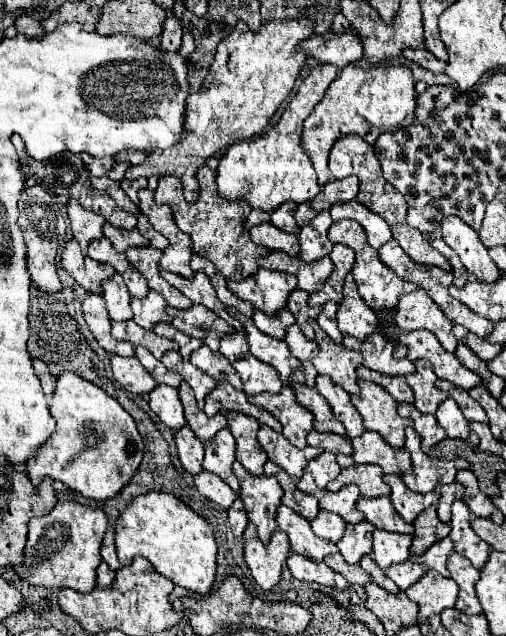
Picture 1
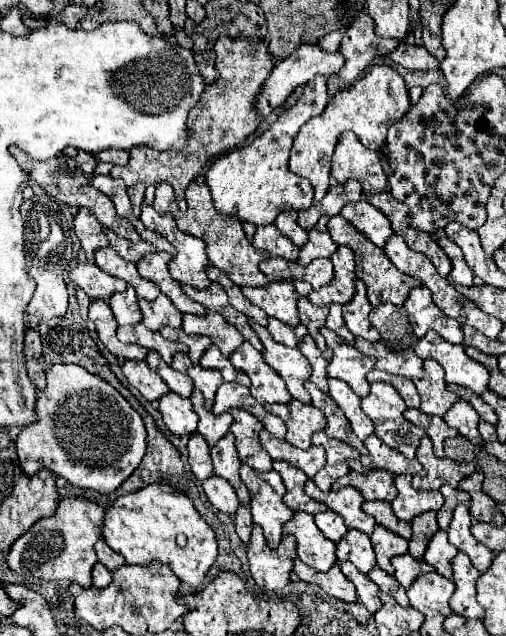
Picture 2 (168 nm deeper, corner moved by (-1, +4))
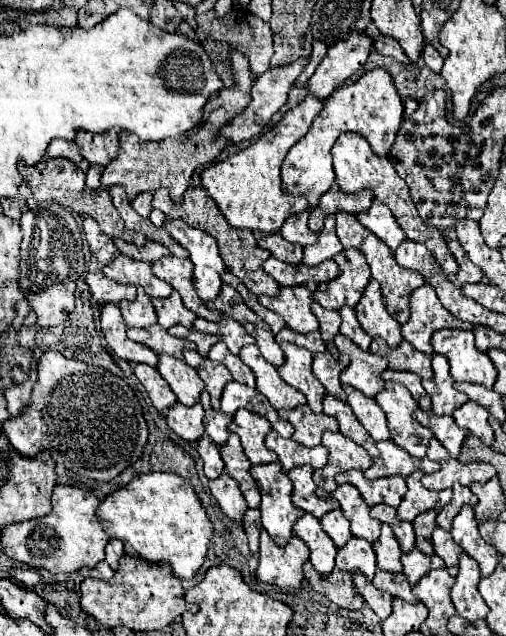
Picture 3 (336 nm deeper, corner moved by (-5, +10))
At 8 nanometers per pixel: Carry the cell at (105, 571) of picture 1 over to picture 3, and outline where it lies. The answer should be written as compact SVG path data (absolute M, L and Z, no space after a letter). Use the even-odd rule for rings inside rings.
M103 560L97 568L93 568L93 570L81 570L81 574L83 576L93 576L93 578L101 578L101 580L111 580L113 578L113 570L111 570L111 566Z

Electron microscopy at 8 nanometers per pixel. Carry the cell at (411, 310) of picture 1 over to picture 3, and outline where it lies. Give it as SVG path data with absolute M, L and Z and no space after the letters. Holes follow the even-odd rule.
M423 284L411 294L411 318L407 324L401 326L401 334L417 350L429 354L431 334L443 328L471 330L473 324L461 322L453 314L449 314L445 306L439 302L435 288L431 284Z

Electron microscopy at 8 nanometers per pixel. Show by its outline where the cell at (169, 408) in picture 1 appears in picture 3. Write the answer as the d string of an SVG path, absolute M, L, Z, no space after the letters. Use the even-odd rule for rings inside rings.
M197 402L193 406L185 404L173 404L167 412L167 424L169 428L181 436L183 440L199 440L205 434L203 428L203 406Z

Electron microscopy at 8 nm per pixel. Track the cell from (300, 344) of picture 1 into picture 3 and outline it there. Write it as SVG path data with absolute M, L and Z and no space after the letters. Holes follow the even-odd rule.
M317 352L313 356L313 374L315 374L315 378L325 386L325 390L329 394L333 394L339 400L345 400L345 392L341 388L339 374L347 364L349 364L349 358L345 354L341 354L339 360L335 360L329 352Z

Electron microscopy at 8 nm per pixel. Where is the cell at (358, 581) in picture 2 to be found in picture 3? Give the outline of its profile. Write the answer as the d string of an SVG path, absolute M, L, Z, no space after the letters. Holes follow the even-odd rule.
M361 572L353 574L353 582L355 582L359 594L365 598L365 602L373 608L373 612L381 620L385 620L391 614L391 600L393 600L393 596L389 596L389 592L377 590L369 580L365 580L365 576L361 576Z

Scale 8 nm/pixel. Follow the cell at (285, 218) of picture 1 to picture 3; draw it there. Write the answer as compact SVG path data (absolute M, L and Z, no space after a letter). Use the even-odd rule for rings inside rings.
M301 212L297 216L289 216L289 220L285 220L285 224L281 226L281 236L293 244L301 244L301 246L307 246L307 244L315 244L317 242L317 234L309 230L307 226L307 220L309 220L309 212Z

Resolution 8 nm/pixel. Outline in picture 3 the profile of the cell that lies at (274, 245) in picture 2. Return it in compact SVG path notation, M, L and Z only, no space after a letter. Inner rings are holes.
M275 232L273 236L263 236L259 240L259 246L269 250L273 256L277 256L279 260L287 262L287 264L299 264L301 262L301 254L303 254L303 248L299 244L291 244L287 242L279 232Z

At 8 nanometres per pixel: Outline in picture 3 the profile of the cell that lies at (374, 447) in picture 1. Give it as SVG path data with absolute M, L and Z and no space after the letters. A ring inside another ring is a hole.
M383 440L375 444L377 450L381 452L377 458L373 458L371 468L367 468L363 474L367 478L381 478L381 476L409 476L413 470L419 468L419 460L409 456L403 448L399 448L393 440Z

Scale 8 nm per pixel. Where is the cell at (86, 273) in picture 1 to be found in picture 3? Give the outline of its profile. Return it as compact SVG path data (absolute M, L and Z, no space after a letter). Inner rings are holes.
M89 272L85 282L91 288L93 298L97 300L97 304L107 304L107 302L121 302L121 300L133 300L135 298L135 286L129 284L117 284L115 280L109 280L107 276L103 276L101 272Z

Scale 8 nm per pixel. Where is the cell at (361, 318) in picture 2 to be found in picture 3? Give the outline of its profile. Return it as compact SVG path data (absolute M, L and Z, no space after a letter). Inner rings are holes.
M371 280L361 296L361 300L355 306L357 320L361 328L369 336L381 336L389 346L397 346L403 336L401 336L401 324L389 316L389 312L383 306L381 298L381 288L375 280Z

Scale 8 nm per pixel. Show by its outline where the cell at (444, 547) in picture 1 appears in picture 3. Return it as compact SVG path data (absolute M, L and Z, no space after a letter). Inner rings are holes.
M435 528L435 532L433 532L433 548L435 548L435 554L443 558L445 566L447 566L447 572L451 576L455 576L457 574L457 558L463 552L463 548L443 528Z

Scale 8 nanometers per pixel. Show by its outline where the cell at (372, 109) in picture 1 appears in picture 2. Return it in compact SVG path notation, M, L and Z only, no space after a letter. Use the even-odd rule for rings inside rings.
M377 64L371 68L367 76L357 80L351 88L337 92L325 112L313 120L309 120L299 134L295 136L291 156L289 156L289 170L297 176L303 176L311 182L313 186L313 202L321 202L321 198L327 194L331 186L331 176L329 176L329 166L331 166L331 156L333 148L337 144L337 138L341 132L351 130L357 134L357 138L363 142L365 148L369 150L379 150L385 144L387 138L387 128L401 120L405 112L409 110L409 94L405 88L403 78L387 64Z

